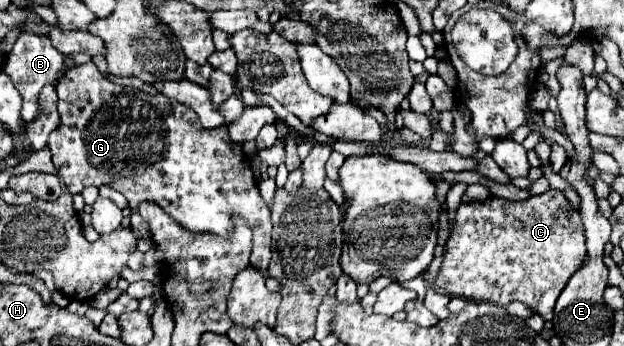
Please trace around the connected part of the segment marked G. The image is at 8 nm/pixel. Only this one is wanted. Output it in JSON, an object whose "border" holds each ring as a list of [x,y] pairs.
{"border":[[[95,63],[75,65],[65,79],[57,85],[59,95],[59,115],[61,125],[53,135],[49,135],[49,149],[53,153],[53,165],[63,177],[67,189],[75,195],[81,193],[87,185],[109,185],[127,197],[131,211],[139,211],[141,201],[153,201],[163,211],[167,211],[181,227],[191,233],[211,233],[223,239],[233,235],[235,219],[243,219],[249,223],[253,231],[253,251],[251,265],[239,273],[233,281],[233,289],[227,297],[227,315],[233,323],[241,323],[245,327],[255,327],[263,323],[267,327],[275,327],[277,309],[281,305],[281,293],[273,293],[265,287],[265,277],[259,269],[267,269],[271,261],[271,213],[263,199],[259,197],[259,189],[247,163],[247,155],[231,145],[227,128],[243,113],[245,105],[237,95],[231,95],[219,106],[224,114],[224,122],[215,129],[205,129],[199,125],[199,117],[189,107],[169,99],[165,95],[149,95],[139,89],[123,87],[111,83],[103,77]]]}

